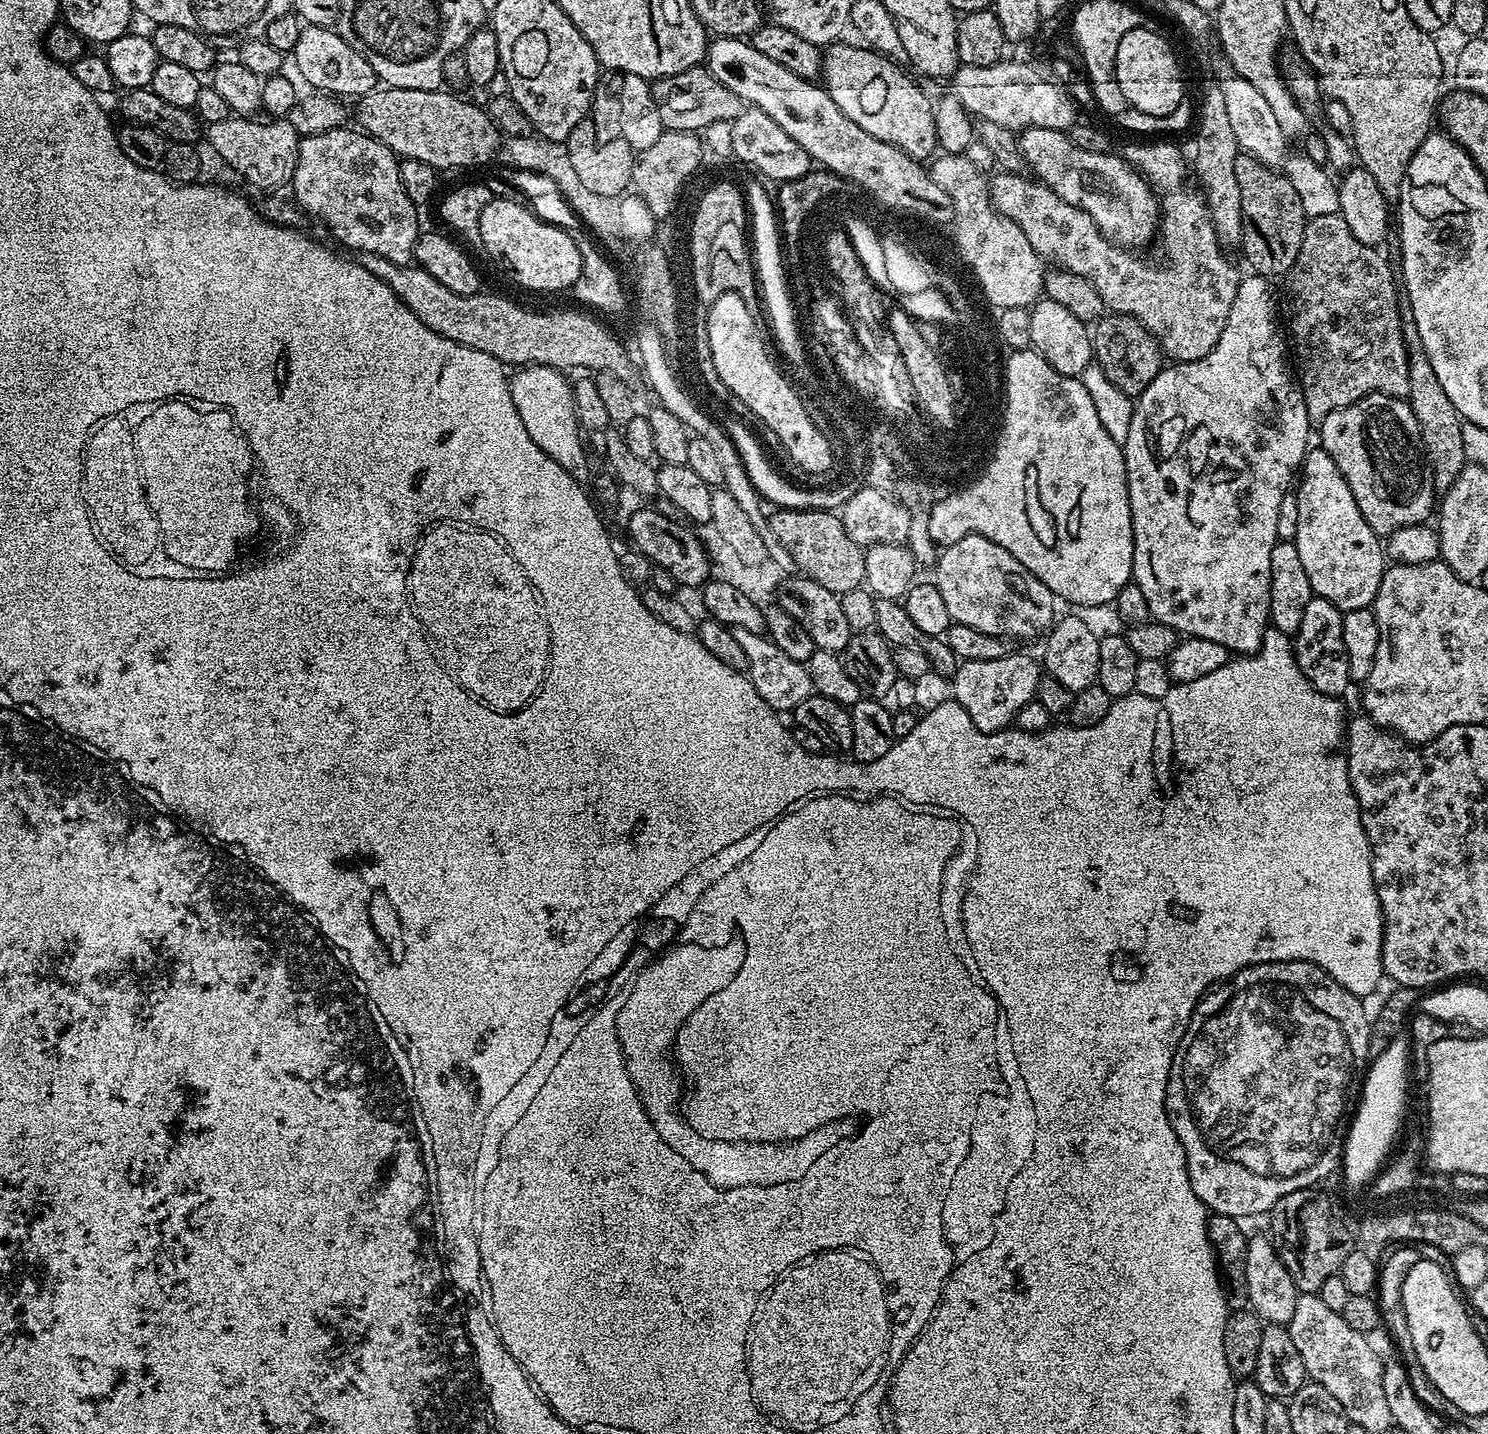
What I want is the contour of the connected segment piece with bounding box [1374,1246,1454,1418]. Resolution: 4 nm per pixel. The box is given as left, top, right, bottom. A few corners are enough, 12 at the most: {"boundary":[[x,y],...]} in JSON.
{"boundary":[[1396,1246],[1379,1265],[1375,1298],[1414,1394],[1437,1417],[1453,1415],[1449,1400],[1424,1376],[1400,1301],[1402,1282],[1422,1259]]}

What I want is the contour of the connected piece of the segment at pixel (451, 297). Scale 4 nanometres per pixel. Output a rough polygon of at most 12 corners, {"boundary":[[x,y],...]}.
{"boundary":[[358,262],[430,330],[524,366],[523,303],[454,294],[415,263]]}

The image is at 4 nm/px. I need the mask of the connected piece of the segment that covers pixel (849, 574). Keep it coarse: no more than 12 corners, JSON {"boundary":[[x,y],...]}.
{"boundary":[[780,508],[770,523],[803,575],[864,584],[864,548],[835,511]]}

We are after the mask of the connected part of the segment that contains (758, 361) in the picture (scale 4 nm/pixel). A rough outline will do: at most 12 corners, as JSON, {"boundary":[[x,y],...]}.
{"boundary":[[733,292],[710,306],[714,370],[804,472],[828,446],[777,376],[757,317]]}

